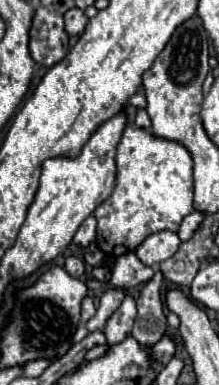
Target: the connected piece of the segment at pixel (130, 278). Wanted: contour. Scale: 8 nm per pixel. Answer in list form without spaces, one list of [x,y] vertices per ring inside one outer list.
[[[130,251],[116,259],[116,265],[114,265],[114,271],[108,283],[110,287],[116,287],[116,289],[134,289],[134,287],[148,283],[154,274],[152,267],[142,265],[138,257]]]

